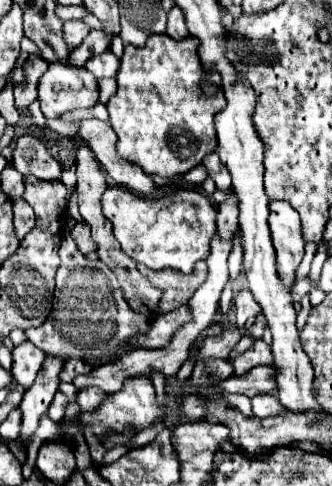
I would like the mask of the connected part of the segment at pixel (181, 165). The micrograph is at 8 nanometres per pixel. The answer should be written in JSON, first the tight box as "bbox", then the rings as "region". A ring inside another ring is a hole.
{"bbox":[107,34,225,178],"region":[[[155,34],[147,38],[143,48],[125,46],[123,50],[121,68],[117,72],[117,94],[109,100],[107,110],[111,116],[111,126],[119,138],[117,152],[125,160],[139,164],[147,174],[157,174],[163,178],[185,174],[215,150],[213,118],[215,112],[221,112],[225,108],[225,100],[221,92],[215,96],[205,96],[203,84],[206,82],[220,88],[221,77],[217,72],[205,76],[197,48],[199,42],[193,36],[175,42],[167,34]]]}

